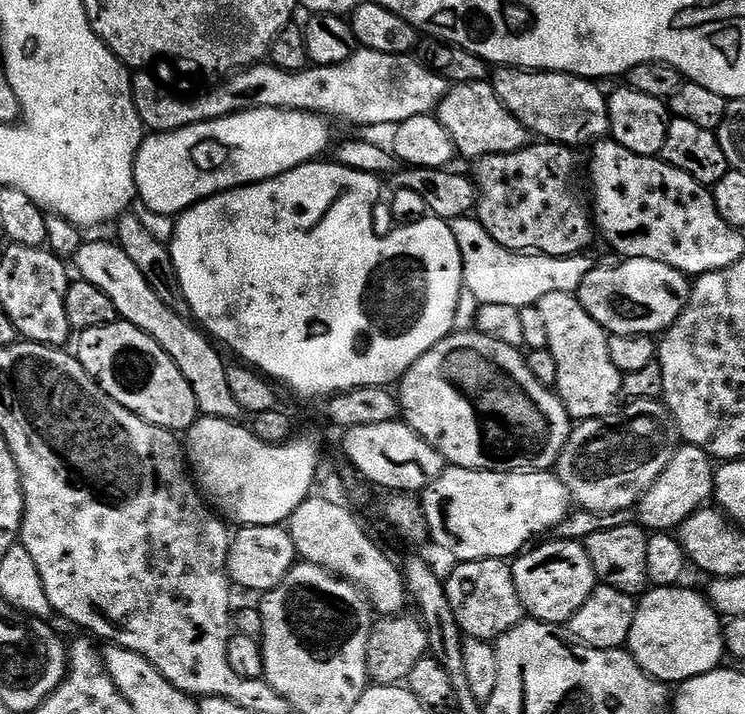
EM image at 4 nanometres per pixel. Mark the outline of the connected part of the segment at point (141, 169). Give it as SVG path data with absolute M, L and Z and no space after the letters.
M251 108L245 112L235 112L232 116L191 124L173 132L145 135L134 166L139 203L158 214L176 218L187 208L193 208L217 192L228 192L231 188L241 188L247 184L260 184L303 164L311 164L323 157L320 155L328 144L328 128L324 124L327 124L325 117L312 112L289 112L286 108Z

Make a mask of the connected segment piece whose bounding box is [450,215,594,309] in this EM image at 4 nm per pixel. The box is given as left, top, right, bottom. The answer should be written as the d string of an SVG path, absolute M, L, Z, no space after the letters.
M471 215L459 216L451 220L450 223L454 238L458 242L458 250L462 254L464 286L475 295L479 305L494 304L496 306L514 306L519 309L531 308L539 305L540 300L546 294L579 293L582 278L586 278L586 274L590 274L590 270L594 266L593 261L588 261L587 255L584 254L578 256L541 256L506 250L506 246L498 246L498 242L494 242L494 238L490 238L490 234L486 234L486 230L479 220Z

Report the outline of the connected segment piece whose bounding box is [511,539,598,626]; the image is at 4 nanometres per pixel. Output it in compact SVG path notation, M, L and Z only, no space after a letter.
M579 539L552 540L549 544L539 544L537 543L535 546L519 553L511 561L514 586L518 586L518 592L522 592L522 568L530 566L530 562L540 564L540 568L538 568L540 580L546 582L546 586L542 586L542 588L548 588L548 594L550 592L554 594L554 598L550 598L554 602L528 602L525 611L529 613L533 620L564 626L567 625L569 618L576 613L578 606L582 606L582 602L586 602L586 598L590 598L590 594L596 588L598 581L594 570L590 566L590 558Z

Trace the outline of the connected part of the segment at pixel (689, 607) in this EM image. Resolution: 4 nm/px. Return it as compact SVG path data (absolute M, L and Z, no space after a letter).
M677 586L675 588L653 587L639 597L636 613L634 614L634 626L630 626L626 650L642 666L647 676L653 676L661 684L679 686L685 680L698 678L707 672L715 672L721 667L725 659L724 651L724 624L722 617L703 595L700 596L692 588Z

